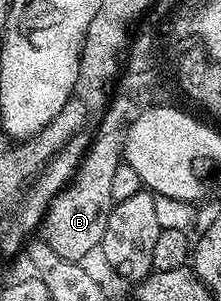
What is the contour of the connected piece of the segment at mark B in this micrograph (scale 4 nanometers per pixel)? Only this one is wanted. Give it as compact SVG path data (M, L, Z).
M97 125L95 136L88 151L72 179L50 202L45 223L52 225L52 243L58 254L76 263L86 260L86 256L99 247L108 225L109 214L114 201L110 194L114 174L122 166L123 143L126 139L125 125L104 128Z

